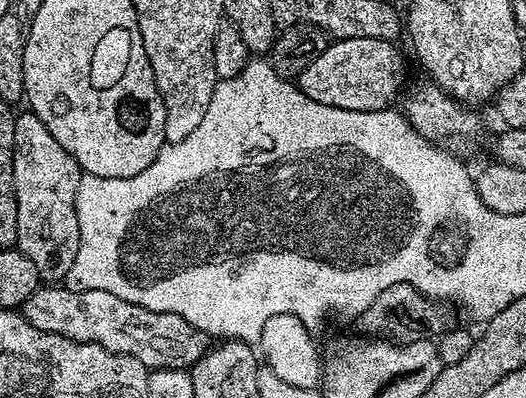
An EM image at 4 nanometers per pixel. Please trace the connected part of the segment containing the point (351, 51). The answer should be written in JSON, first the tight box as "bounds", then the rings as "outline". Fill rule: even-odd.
{"bounds":[296,38,406,112],"outline":[[[339,38],[331,41],[296,79],[298,89],[320,104],[356,112],[389,110],[403,93],[406,66],[393,41],[385,38]]]}

